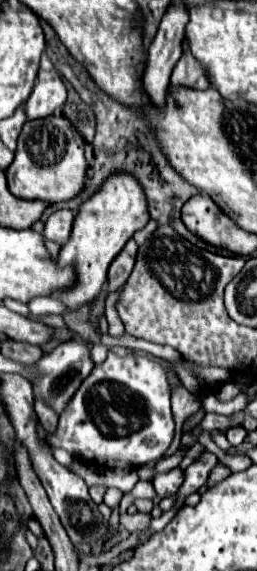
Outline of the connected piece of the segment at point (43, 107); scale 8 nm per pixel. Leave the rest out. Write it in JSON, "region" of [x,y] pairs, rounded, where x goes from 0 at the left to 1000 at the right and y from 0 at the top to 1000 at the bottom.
{"region":[[[152,123],[136,154],[97,182],[105,207],[144,210],[206,200],[214,189],[253,182],[253,172],[261,172],[261,158],[222,123],[183,123],[183,126]]]}

